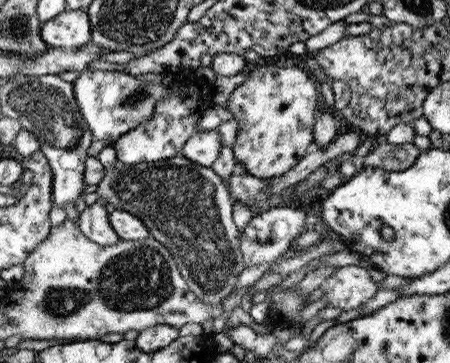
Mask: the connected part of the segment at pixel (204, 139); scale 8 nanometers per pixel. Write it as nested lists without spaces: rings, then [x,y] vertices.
[[[216,129],[196,130],[188,140],[185,140],[178,155],[200,166],[211,168],[212,163],[219,157],[221,147]]]

